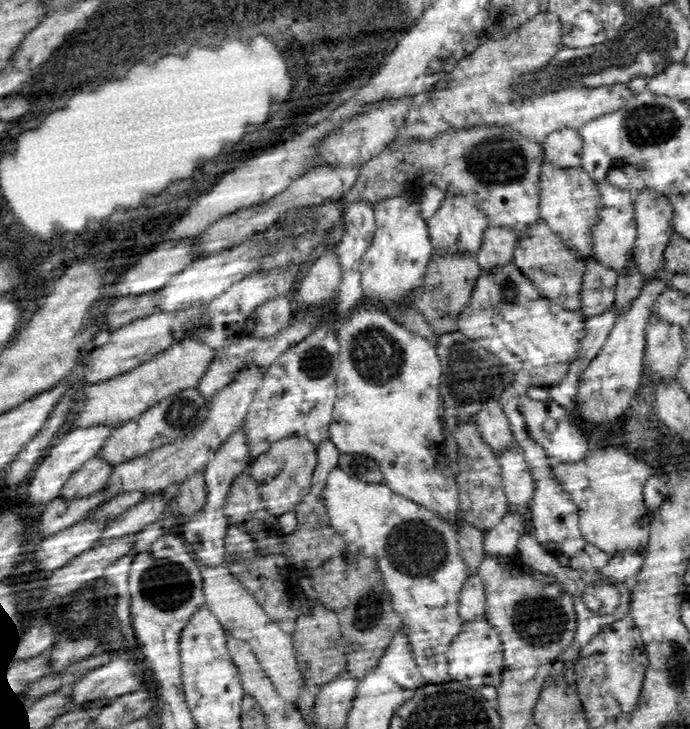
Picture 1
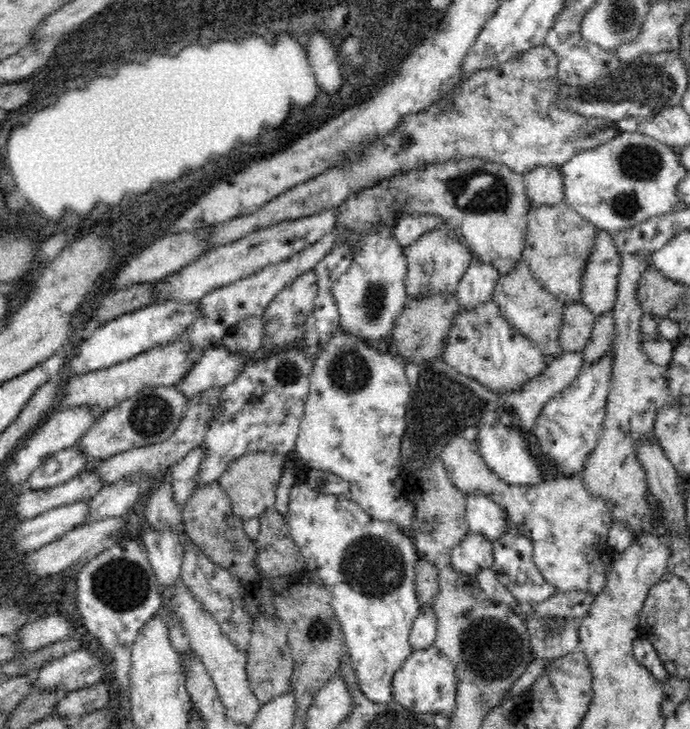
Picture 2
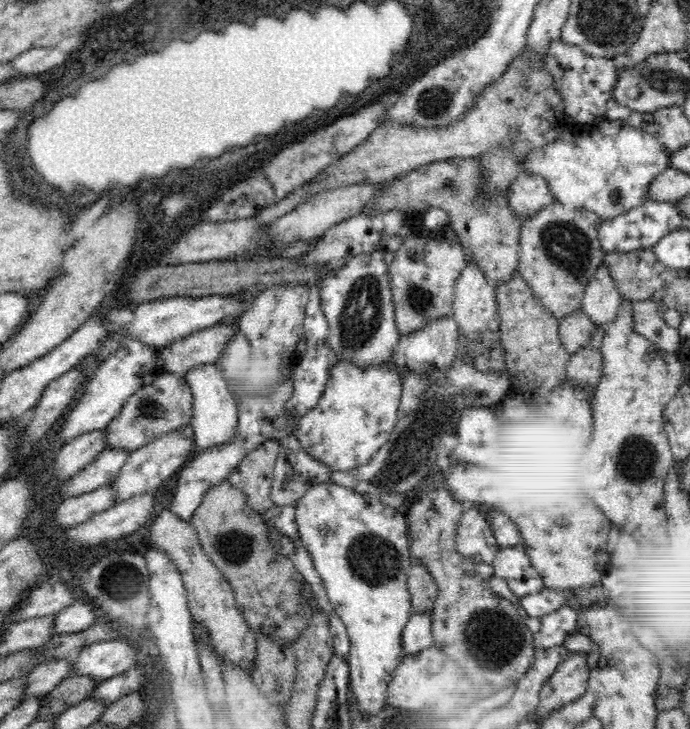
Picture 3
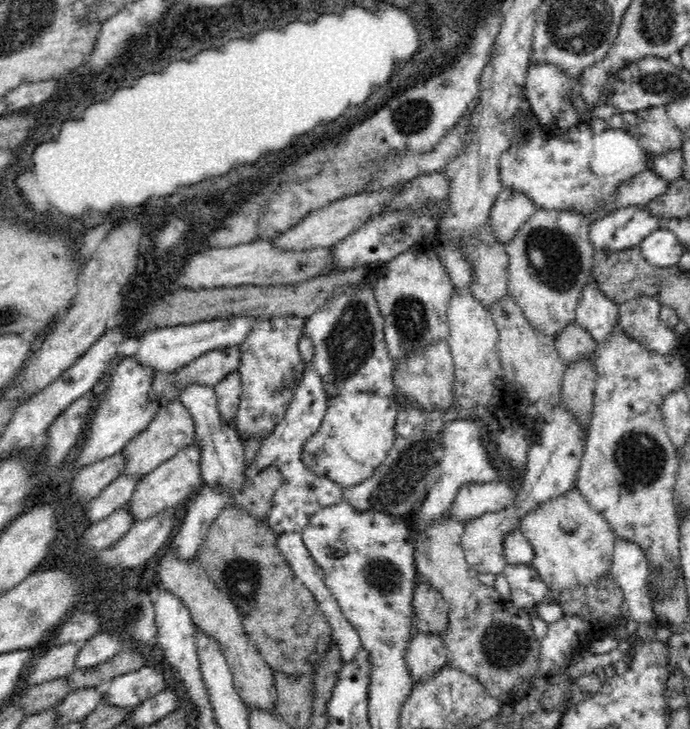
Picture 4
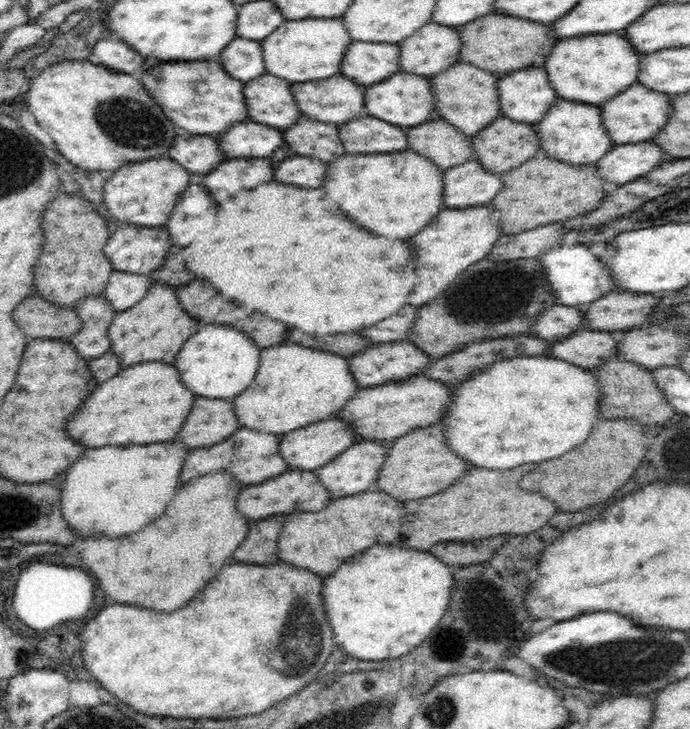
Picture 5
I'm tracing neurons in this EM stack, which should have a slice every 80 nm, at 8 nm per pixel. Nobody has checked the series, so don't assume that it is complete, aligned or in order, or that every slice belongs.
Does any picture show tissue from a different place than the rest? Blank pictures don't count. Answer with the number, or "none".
5

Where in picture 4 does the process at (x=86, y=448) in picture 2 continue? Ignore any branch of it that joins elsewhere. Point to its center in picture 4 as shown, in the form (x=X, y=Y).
(x=172, y=430)

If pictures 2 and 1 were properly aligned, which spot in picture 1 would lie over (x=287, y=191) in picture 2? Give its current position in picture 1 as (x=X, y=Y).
(x=303, y=180)

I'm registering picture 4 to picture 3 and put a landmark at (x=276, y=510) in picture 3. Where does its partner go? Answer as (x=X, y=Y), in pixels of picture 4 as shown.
(x=279, y=533)

